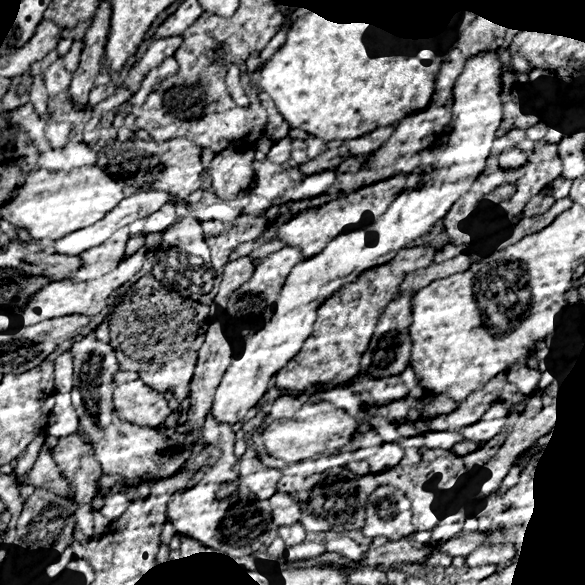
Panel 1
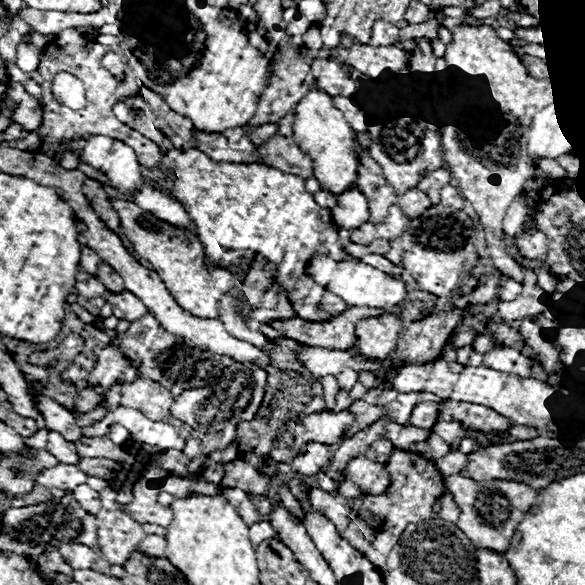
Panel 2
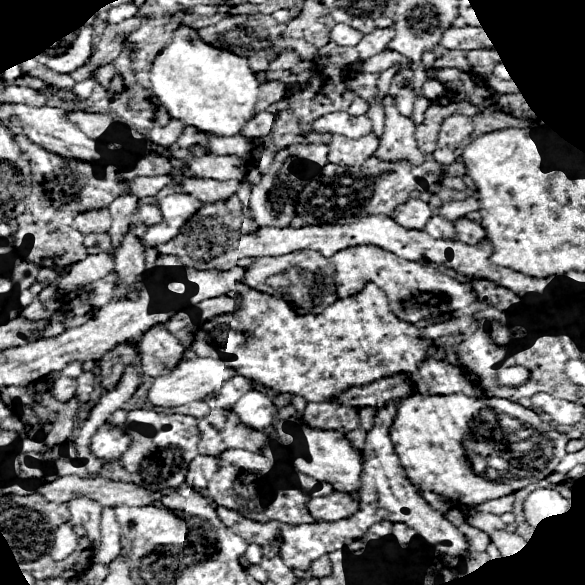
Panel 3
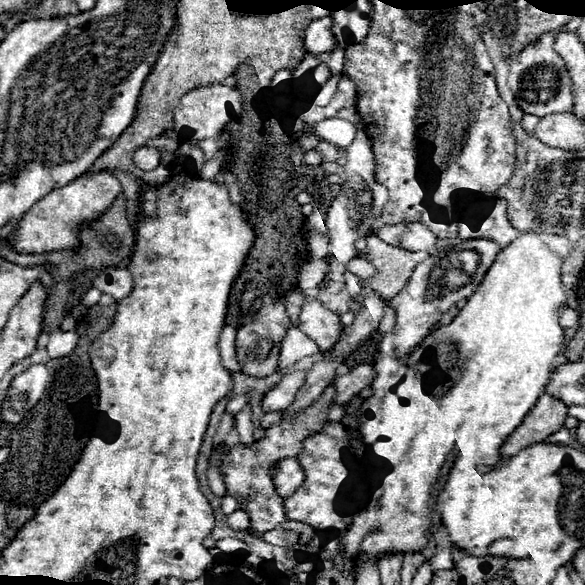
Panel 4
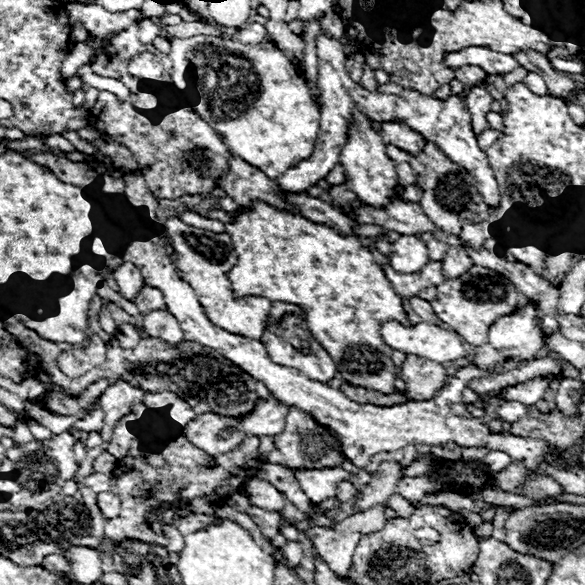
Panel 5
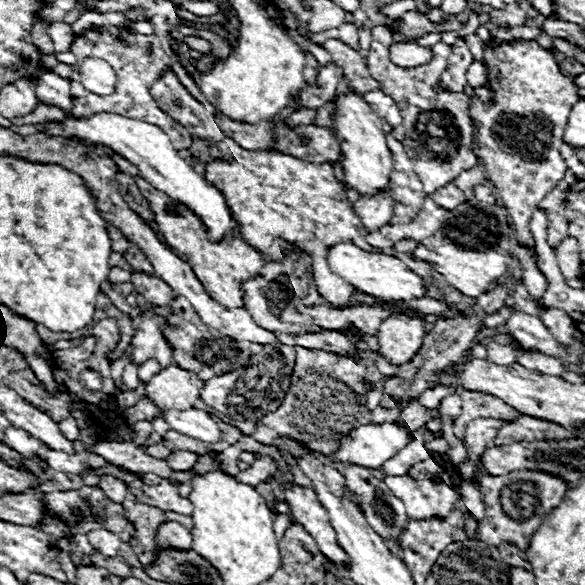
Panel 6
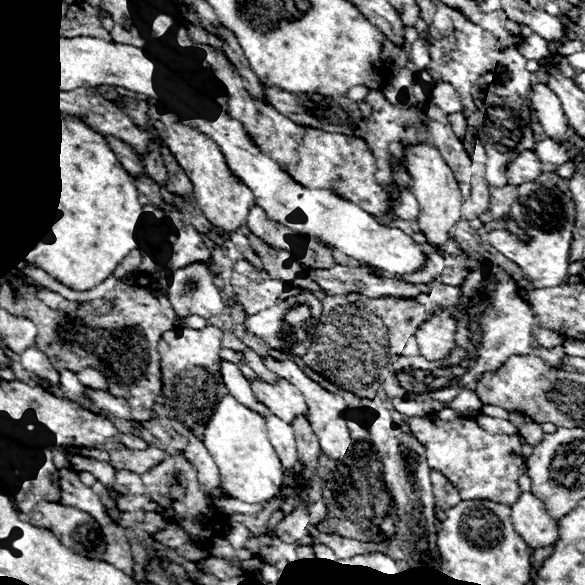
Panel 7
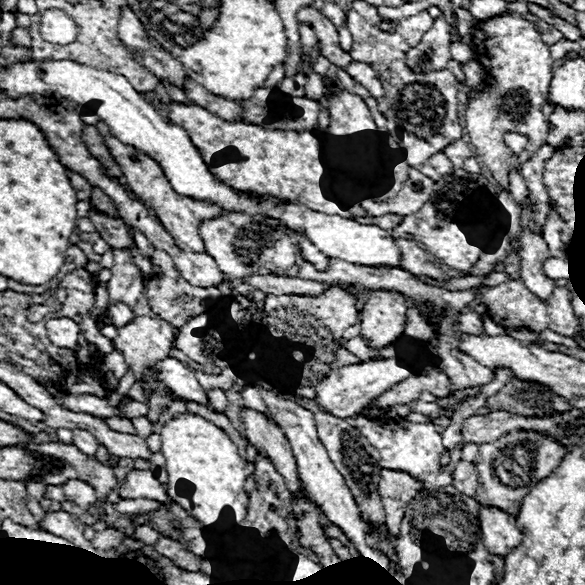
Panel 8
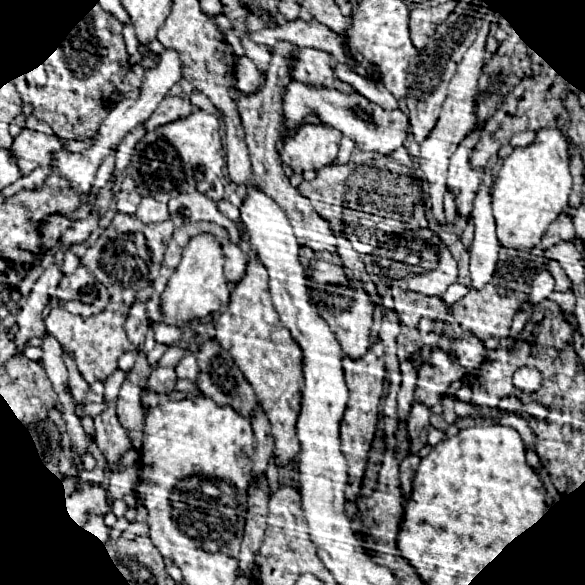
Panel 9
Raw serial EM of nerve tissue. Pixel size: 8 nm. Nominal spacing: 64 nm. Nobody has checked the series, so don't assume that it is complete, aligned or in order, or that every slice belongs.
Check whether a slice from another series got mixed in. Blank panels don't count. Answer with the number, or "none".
4

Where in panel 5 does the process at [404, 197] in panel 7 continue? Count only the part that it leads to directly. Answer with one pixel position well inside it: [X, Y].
[410, 252]

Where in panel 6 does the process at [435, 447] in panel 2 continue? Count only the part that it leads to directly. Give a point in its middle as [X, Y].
[475, 405]

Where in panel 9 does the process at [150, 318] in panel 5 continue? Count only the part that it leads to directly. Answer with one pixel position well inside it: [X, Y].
[417, 422]

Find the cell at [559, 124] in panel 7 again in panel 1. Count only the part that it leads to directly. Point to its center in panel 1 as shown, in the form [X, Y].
[346, 547]

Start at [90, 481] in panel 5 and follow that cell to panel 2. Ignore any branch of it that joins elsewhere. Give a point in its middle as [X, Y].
[67, 477]

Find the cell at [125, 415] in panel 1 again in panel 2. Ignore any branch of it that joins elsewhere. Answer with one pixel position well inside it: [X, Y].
[376, 337]

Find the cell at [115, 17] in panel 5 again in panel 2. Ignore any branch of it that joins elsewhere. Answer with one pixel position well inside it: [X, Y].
[43, 22]

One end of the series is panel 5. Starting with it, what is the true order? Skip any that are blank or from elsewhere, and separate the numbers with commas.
5, 3, 2, 6, 8, 9, 1, 7

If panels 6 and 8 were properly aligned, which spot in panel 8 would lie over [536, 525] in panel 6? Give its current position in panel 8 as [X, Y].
[525, 494]

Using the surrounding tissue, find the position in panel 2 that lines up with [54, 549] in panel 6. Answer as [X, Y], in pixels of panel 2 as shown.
[30, 564]

